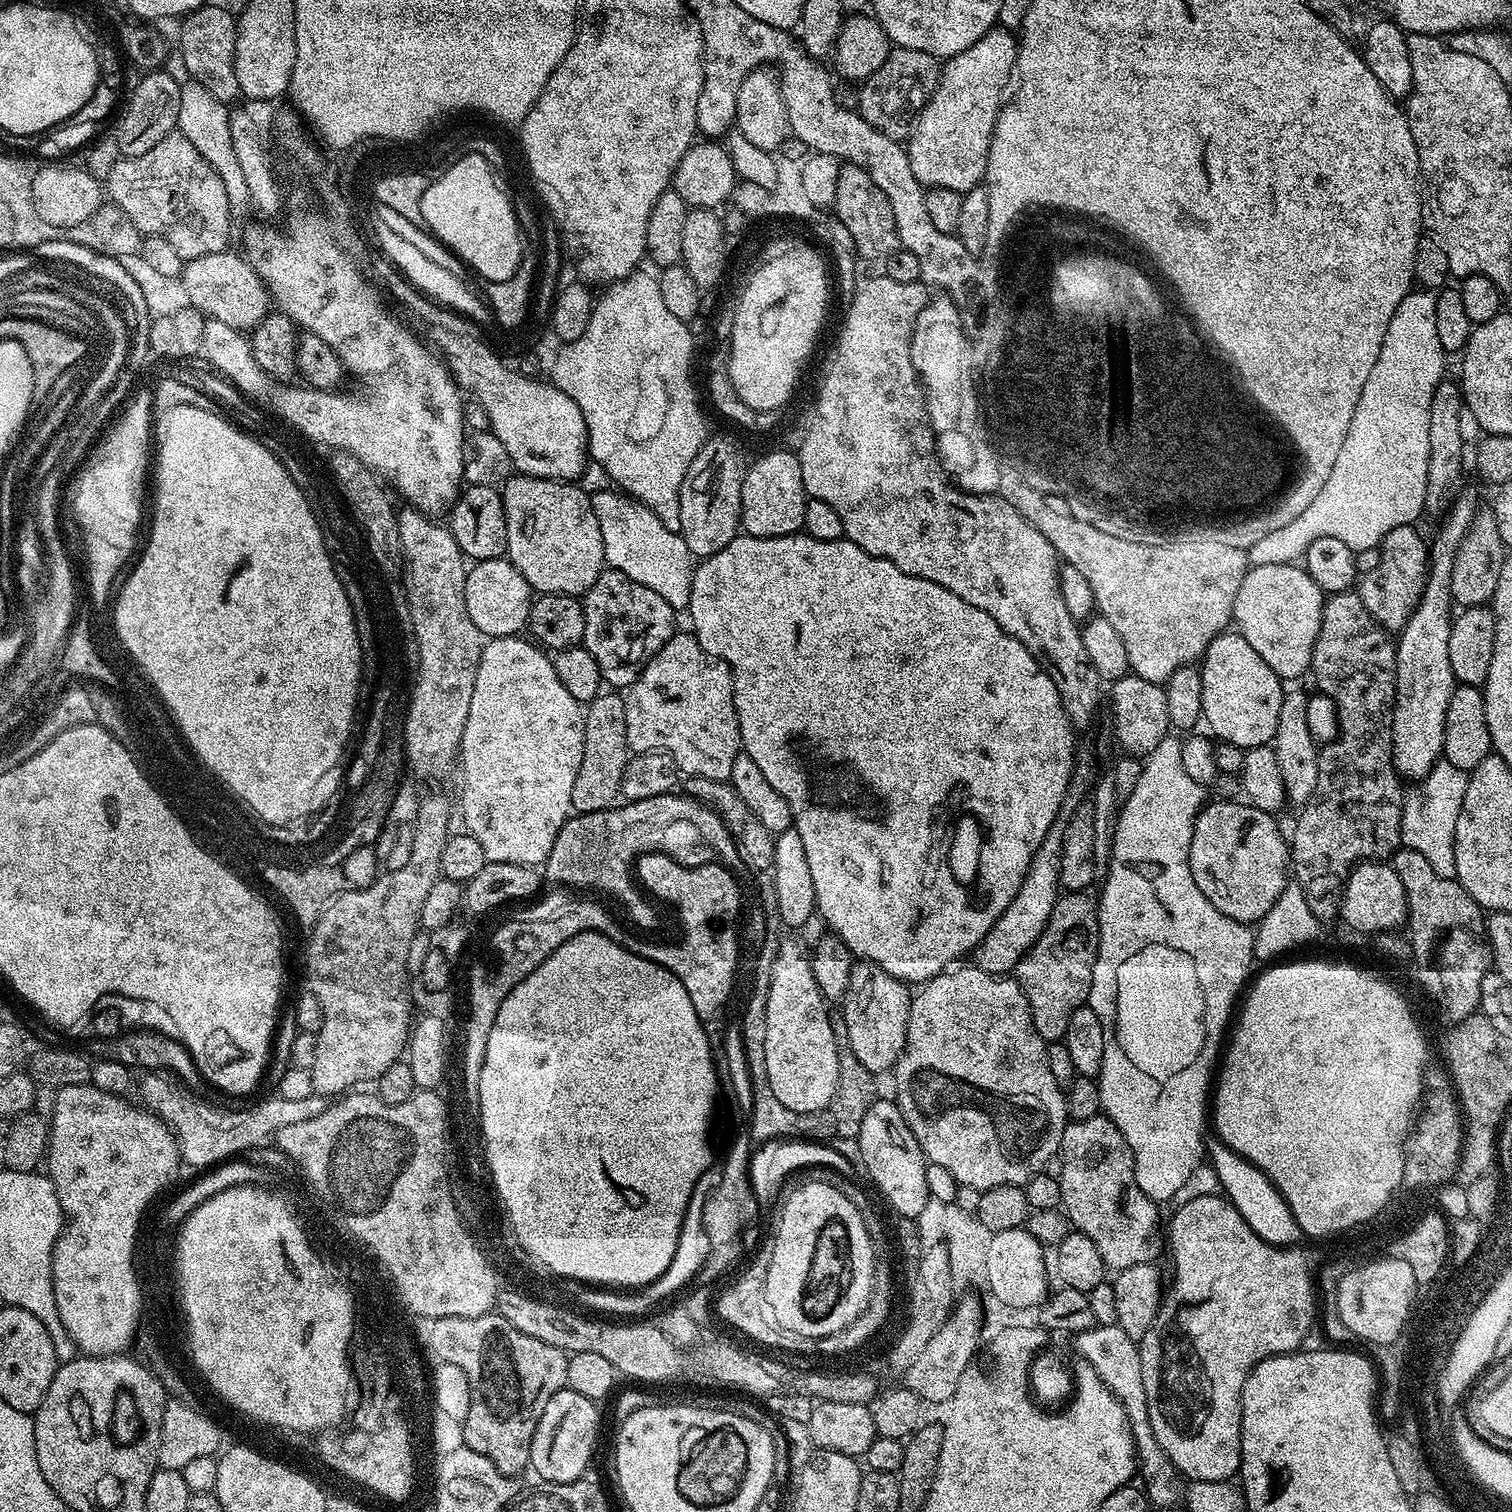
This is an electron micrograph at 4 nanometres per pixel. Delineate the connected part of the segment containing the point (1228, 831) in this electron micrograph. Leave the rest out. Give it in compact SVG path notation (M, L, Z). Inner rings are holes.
M1217 799L1205 803L1194 822L1188 861L1190 874L1194 874L1194 882L1198 882L1198 890L1202 890L1208 901L1222 910L1222 914L1249 926L1255 925L1266 915L1283 888L1290 883L1290 844L1285 833L1284 836L1280 833L1276 819L1273 813L1258 810L1247 802Z

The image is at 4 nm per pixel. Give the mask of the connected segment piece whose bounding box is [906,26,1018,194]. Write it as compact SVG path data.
M997 26L962 54L943 61L934 94L911 125L912 137L906 140L910 170L925 189L945 188L963 194L983 181L988 142L1005 99L1004 87L1014 76L1017 47L1017 37Z

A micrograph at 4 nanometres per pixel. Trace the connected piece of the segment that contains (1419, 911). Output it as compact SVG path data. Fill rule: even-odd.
M1401 847L1390 858L1393 869L1399 874L1402 886L1406 890L1408 918L1410 926L1410 946L1414 956L1432 956L1436 948L1436 940L1440 936L1448 936L1448 944L1456 944L1456 948L1464 948L1468 940L1464 940L1464 924L1486 924L1486 916L1480 904L1474 902L1470 894L1456 880L1442 878L1435 873L1434 868L1426 858L1416 850ZM1452 924L1460 924L1460 928L1452 928Z

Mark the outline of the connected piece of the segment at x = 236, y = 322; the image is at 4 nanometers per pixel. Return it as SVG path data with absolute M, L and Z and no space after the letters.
M232 250L187 261L180 282L191 307L209 319L225 322L226 326L243 332L255 328L272 306L271 296L260 276L245 257L239 257Z

